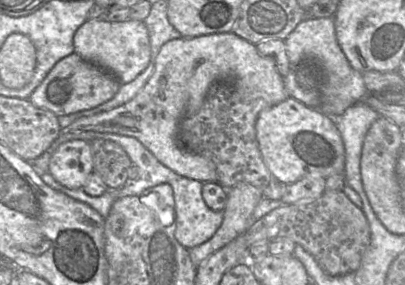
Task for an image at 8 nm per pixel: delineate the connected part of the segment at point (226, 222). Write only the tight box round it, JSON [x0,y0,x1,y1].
[187,183,262,267]

